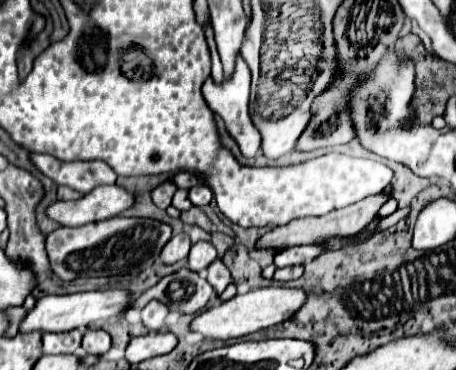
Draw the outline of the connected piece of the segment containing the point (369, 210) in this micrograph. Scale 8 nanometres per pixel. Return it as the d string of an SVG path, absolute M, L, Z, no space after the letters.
M377 194L377 196L367 196L363 198L361 202L355 202L351 206L345 206L345 208L339 208L339 210L333 210L329 214L323 214L323 216L303 216L303 218L295 218L291 220L289 224L285 226L277 226L269 232L265 232L257 244L255 244L255 250L259 248L273 248L273 250L283 250L283 248L289 248L289 246L297 246L297 244L319 244L319 242L325 242L329 238L343 238L343 236L353 236L357 232L361 232L373 218L375 214L379 212L379 208L389 200L389 196L383 196L383 194Z

